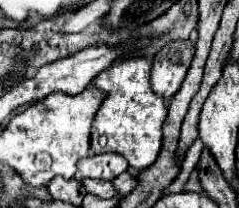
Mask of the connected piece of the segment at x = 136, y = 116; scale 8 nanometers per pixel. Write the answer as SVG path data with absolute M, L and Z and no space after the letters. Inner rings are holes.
M127 57L127 59L115 61L109 69L101 71L95 77L93 85L99 87L101 91L105 91L107 99L101 103L101 107L93 119L93 127L91 127L91 153L93 155L107 153L107 151L119 153L135 169L147 169L157 159L159 149L161 149L161 127L167 117L167 107L165 107L165 101L161 97L155 97L155 93L151 91L151 83L149 83L151 63L153 61L147 57Z

